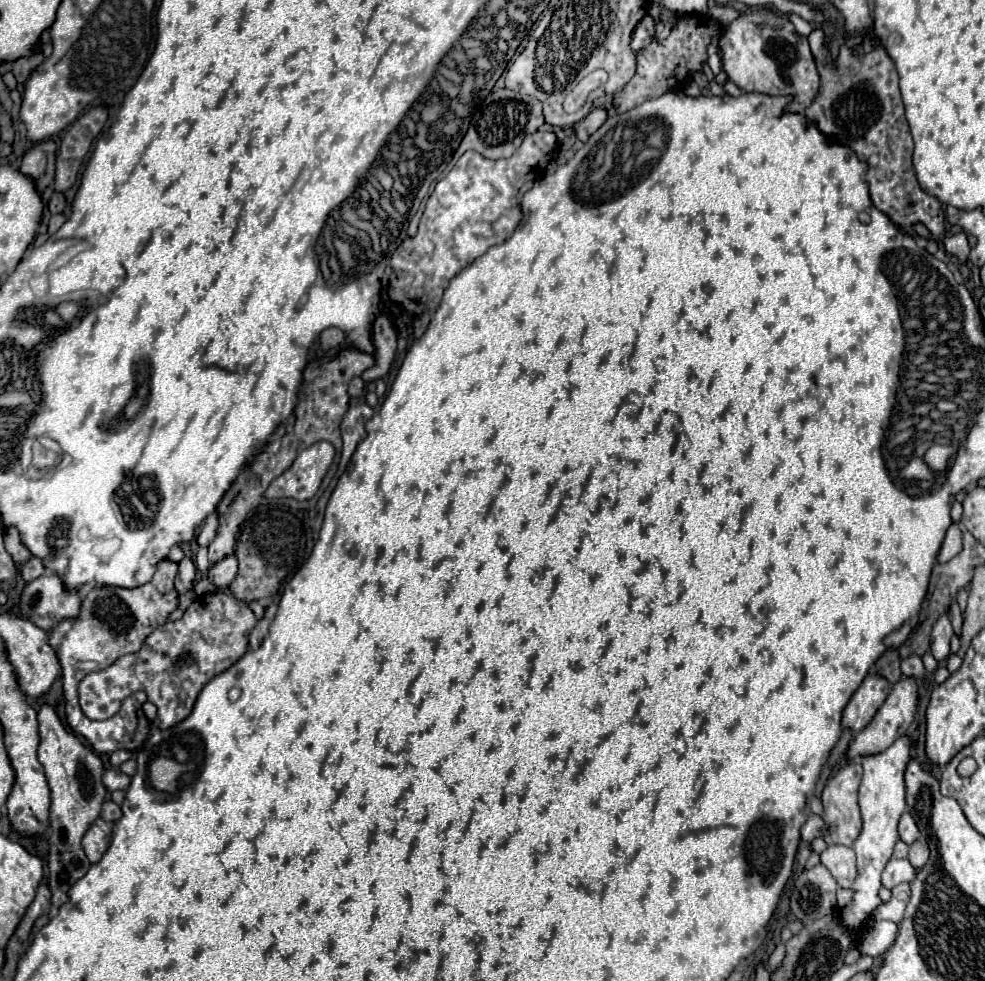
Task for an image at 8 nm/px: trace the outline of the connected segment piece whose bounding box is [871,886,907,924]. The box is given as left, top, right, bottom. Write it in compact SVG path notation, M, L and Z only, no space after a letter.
M899 886L893 890L893 896L889 902L885 902L883 906L879 906L875 912L873 912L873 920L881 918L881 920L891 920L895 924L899 924L903 920L903 912L907 908L907 896L905 894L899 894Z

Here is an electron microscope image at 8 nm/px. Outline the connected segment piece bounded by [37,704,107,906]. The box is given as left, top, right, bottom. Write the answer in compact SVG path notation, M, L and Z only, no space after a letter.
M41 704L37 712L39 720L39 762L45 768L47 782L51 788L51 828L49 828L49 890L53 894L51 902L61 906L67 902L69 888L87 874L91 862L87 860L81 838L93 820L101 812L101 804L105 800L107 788L103 784L103 760L101 754L95 754L91 746L83 744L71 730L67 730L55 708L51 704Z

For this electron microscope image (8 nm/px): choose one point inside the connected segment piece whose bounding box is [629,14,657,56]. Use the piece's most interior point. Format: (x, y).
(643, 35)

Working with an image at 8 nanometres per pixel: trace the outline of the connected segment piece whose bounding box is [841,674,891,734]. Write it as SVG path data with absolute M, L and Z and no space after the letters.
M869 674L843 710L843 720L841 720L843 728L851 730L853 734L861 732L871 722L875 712L881 708L889 692L891 692L891 684L885 678L877 674Z

